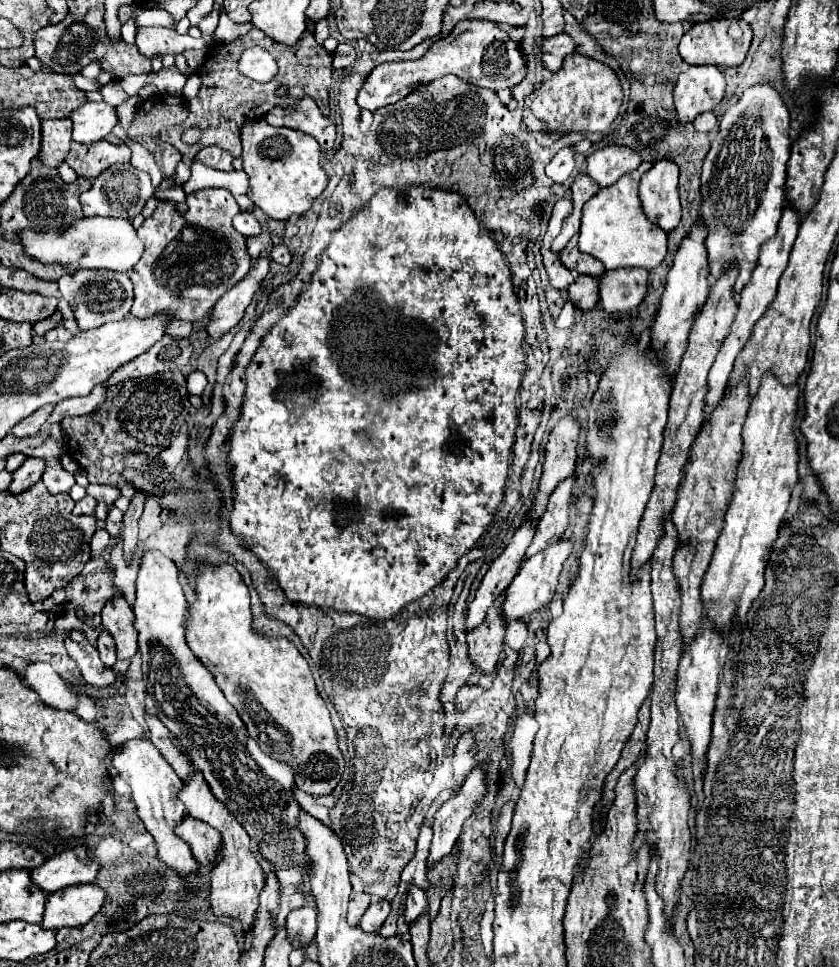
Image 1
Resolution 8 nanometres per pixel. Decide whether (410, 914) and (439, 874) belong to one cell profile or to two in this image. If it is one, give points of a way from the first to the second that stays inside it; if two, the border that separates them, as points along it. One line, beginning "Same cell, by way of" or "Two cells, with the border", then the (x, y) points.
Two cells, with the border (425, 890), (427, 900), (429, 903), (429, 911), (427, 912), (427, 914)

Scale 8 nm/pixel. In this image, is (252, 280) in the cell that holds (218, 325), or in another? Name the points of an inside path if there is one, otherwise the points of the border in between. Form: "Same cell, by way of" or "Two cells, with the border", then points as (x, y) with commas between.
Same cell, by way of (219, 324)

